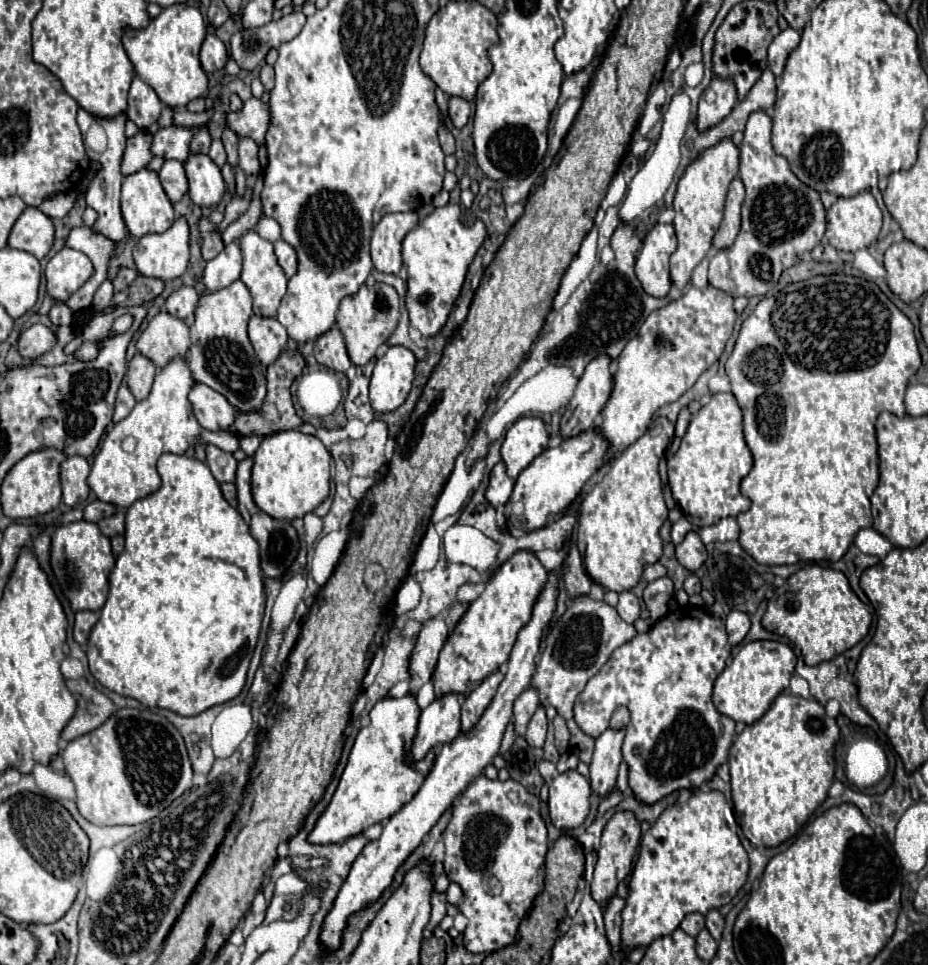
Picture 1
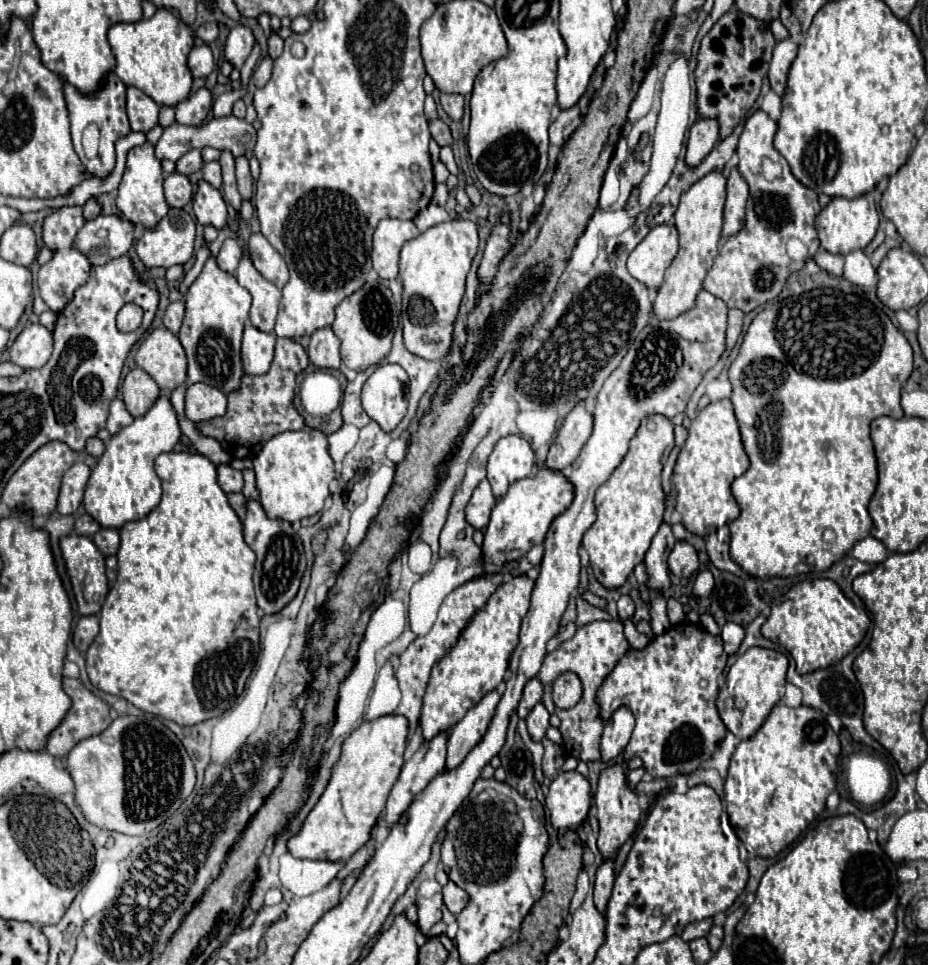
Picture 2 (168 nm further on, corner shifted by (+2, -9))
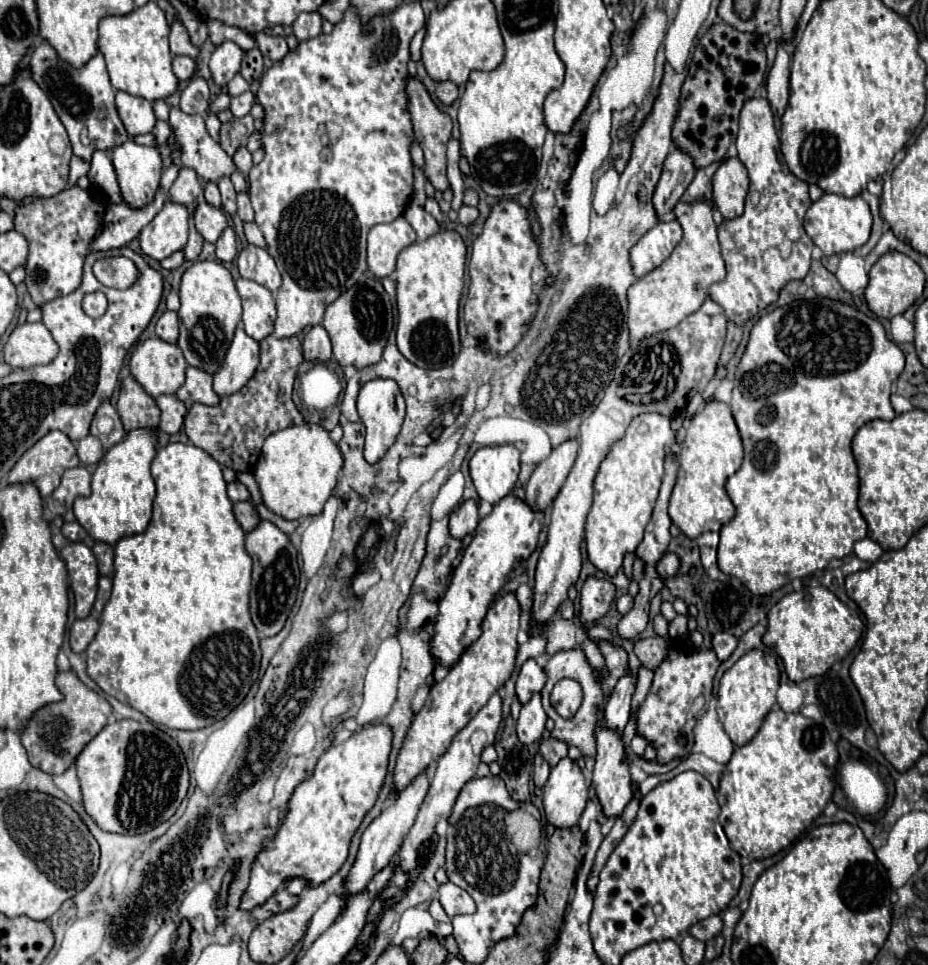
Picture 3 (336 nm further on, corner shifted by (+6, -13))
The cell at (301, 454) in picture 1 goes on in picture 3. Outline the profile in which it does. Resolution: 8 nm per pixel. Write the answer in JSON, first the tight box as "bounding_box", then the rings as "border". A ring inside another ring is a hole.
{"bounding_box":[254,423,342,521],"border":[[[302,423],[296,427],[288,427],[282,431],[272,433],[262,447],[262,455],[254,467],[254,477],[256,483],[260,487],[262,493],[262,503],[276,515],[280,515],[282,519],[294,521],[300,517],[310,517],[310,515],[318,515],[322,513],[324,503],[328,501],[328,497],[332,495],[332,489],[336,487],[336,477],[342,469],[342,455],[338,445],[332,443],[328,431],[320,425],[310,425],[310,423]]]}

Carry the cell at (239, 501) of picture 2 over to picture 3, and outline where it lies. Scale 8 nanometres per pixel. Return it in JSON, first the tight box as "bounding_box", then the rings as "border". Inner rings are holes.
{"bounding_box":[234,501,260,531],"border":[[[250,501],[234,503],[234,515],[236,515],[236,521],[240,523],[240,527],[244,531],[252,531],[252,527],[256,527],[256,523],[260,521],[260,517],[258,517],[258,513]]]}

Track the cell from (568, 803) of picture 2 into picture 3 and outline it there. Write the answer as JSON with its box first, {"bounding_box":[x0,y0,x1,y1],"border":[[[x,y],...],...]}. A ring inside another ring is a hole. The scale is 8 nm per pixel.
{"bounding_box":[544,759,588,827],"border":[[[562,759],[544,785],[544,813],[554,827],[574,827],[586,807],[588,787],[580,767],[572,759]]]}

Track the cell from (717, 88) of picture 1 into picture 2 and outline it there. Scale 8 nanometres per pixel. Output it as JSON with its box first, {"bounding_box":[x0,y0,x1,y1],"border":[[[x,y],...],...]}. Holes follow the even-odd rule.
{"bounding_box":[686,119,718,167],"border":[[[698,119],[692,129],[686,143],[686,163],[690,167],[696,167],[696,163],[702,163],[702,159],[712,151],[712,147],[718,143],[718,123],[716,119]]]}

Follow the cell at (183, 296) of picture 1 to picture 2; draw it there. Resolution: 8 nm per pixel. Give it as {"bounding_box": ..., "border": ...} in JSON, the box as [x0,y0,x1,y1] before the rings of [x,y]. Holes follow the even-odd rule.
{"bounding_box":[164,301,184,335],"border":[[[182,301],[170,303],[164,313],[164,327],[176,335],[182,325],[182,319],[184,319],[184,303]]]}

